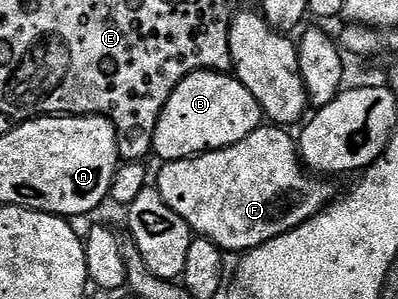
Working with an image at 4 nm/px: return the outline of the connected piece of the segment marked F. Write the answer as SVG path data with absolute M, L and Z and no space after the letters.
M264 123L246 135L246 139L225 149L161 164L160 174L154 177L154 188L160 192L162 199L166 199L166 207L170 207L170 211L178 211L178 215L186 219L196 237L214 242L225 254L243 255L249 249L257 249L270 239L297 229L333 200L331 187L323 185L320 182L323 180L306 172L305 166L301 164L297 142L293 134L291 137L288 133L291 132L287 128Z

